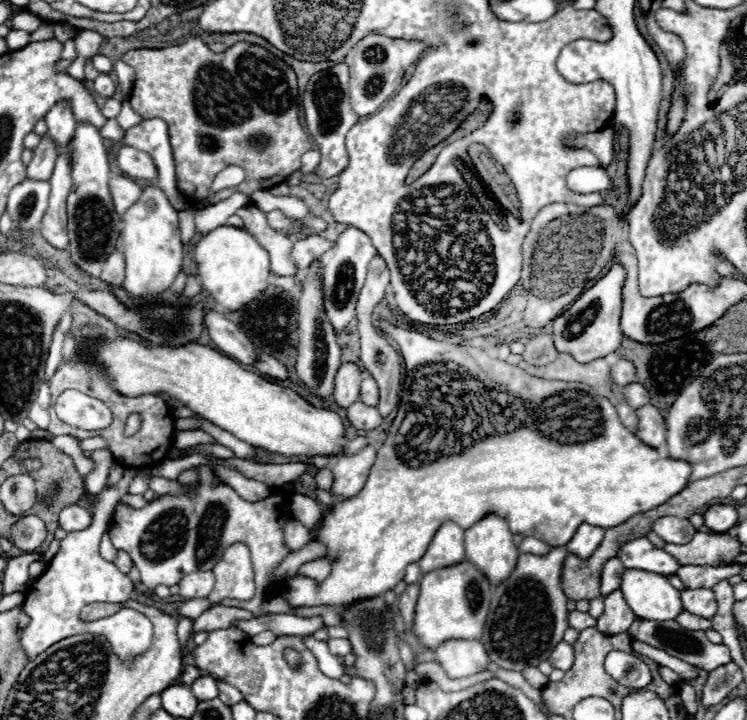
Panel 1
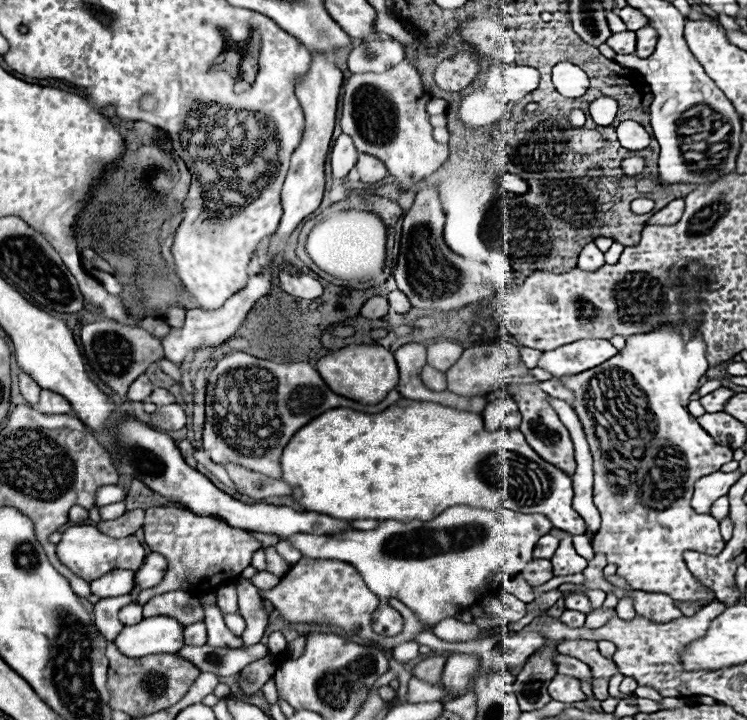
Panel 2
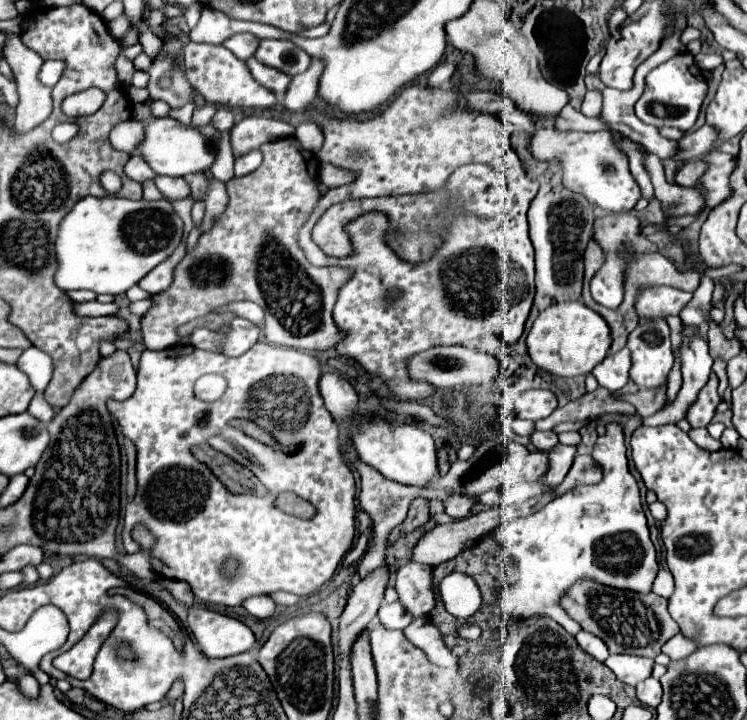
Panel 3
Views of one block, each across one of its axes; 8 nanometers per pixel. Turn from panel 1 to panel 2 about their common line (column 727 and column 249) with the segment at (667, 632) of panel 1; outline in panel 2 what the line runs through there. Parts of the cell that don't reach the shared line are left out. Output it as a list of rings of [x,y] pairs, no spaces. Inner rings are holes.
[[[254,644],[248,648],[216,648],[216,646],[186,646],[178,656],[196,664],[202,672],[212,672],[216,676],[236,676],[244,666],[256,662],[268,654],[264,644]]]

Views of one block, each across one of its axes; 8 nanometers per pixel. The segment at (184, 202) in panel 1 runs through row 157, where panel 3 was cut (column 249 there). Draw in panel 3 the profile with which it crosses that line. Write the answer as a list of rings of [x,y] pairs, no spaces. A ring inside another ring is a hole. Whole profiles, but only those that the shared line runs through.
[[[250,150],[250,152],[246,152],[246,154],[242,154],[242,156],[236,158],[234,172],[236,172],[236,176],[250,174],[250,172],[254,172],[260,166],[260,162],[262,162],[260,150]]]

